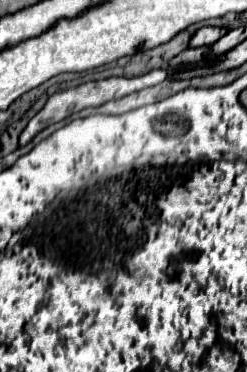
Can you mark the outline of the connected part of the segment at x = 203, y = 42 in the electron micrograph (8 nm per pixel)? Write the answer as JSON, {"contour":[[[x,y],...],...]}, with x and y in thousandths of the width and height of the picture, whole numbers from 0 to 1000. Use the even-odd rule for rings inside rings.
{"contour":[[[830,70],[830,75],[806,75],[806,81],[781,91],[781,102],[765,108],[765,124],[773,124],[773,129],[846,124],[846,118],[879,113],[911,86],[919,86],[919,75],[879,75],[879,70]]]}

